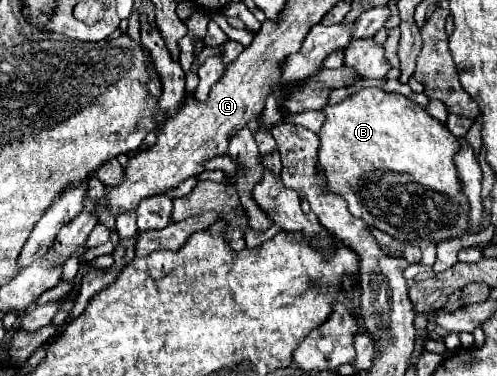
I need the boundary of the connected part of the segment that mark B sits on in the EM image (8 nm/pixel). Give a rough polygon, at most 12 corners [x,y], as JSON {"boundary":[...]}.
{"boundary":[[399,93],[323,107],[317,173],[407,243],[467,229],[457,137]]}

